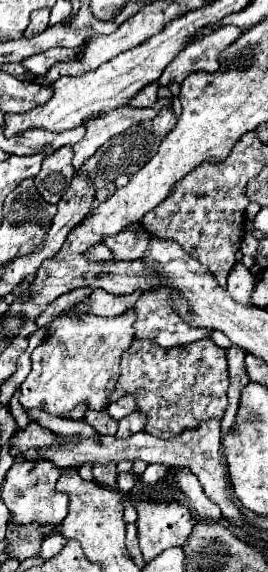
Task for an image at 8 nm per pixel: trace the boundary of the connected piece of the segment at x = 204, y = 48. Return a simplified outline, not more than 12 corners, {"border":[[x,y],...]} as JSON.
{"border":[[225,25],[191,41],[157,81],[181,83],[197,71],[215,71],[219,53],[239,35]]}

